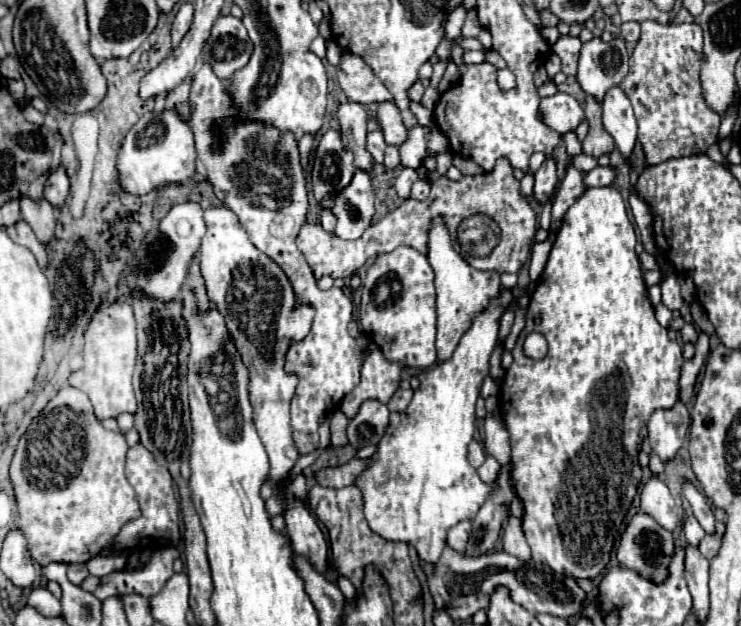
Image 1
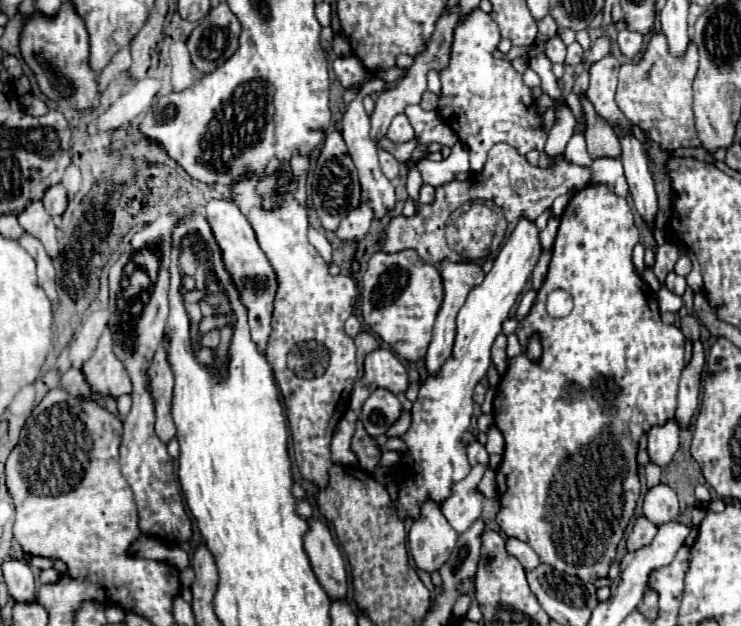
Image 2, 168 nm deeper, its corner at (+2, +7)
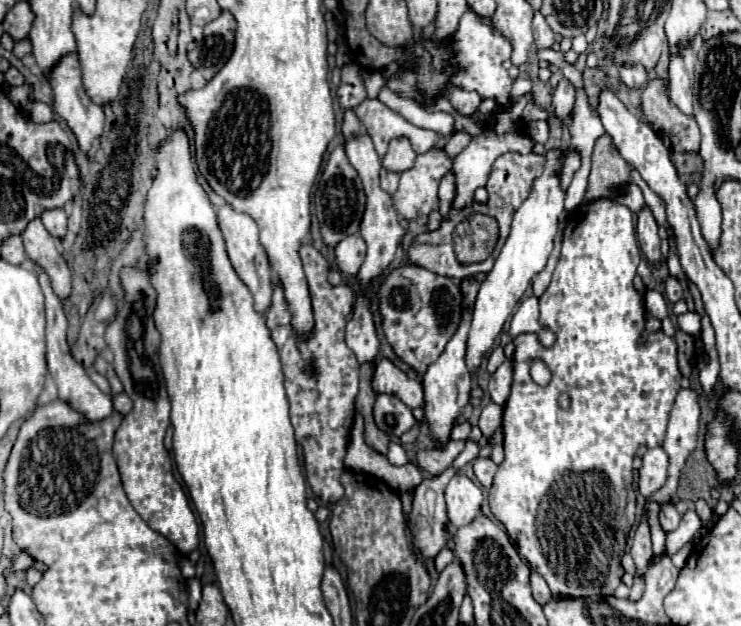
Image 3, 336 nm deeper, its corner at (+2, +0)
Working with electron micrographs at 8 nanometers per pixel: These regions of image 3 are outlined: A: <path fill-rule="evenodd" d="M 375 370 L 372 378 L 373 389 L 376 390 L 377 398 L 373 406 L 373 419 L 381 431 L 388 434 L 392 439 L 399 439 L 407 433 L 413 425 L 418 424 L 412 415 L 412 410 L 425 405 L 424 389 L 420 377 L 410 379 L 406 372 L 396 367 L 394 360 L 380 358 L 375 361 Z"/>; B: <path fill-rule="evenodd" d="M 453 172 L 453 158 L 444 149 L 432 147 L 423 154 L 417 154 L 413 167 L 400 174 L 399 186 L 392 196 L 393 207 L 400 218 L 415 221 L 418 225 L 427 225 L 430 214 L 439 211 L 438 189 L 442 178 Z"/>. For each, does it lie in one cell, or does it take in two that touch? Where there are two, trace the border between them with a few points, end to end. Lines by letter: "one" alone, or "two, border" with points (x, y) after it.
A: two, border (377, 394), (384, 392), (393, 394), (412, 409)
B: one

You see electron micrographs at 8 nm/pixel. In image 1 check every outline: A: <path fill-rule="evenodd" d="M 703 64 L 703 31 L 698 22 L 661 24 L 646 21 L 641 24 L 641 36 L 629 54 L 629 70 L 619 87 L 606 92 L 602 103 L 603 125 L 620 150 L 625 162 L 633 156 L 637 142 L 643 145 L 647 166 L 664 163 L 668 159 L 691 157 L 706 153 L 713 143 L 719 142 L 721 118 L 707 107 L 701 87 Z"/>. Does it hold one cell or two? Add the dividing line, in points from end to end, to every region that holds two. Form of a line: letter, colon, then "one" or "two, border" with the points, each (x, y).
A: two, border (619, 86), (632, 108), (637, 126), (637, 141)

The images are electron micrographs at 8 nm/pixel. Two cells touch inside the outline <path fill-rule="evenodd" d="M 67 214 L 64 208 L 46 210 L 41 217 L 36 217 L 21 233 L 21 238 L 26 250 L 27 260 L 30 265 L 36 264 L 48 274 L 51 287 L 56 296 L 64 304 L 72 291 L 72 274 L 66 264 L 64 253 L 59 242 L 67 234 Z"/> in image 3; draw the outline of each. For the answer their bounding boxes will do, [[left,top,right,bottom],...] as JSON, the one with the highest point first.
[[40,208,67,241],[21,217,72,304]]

